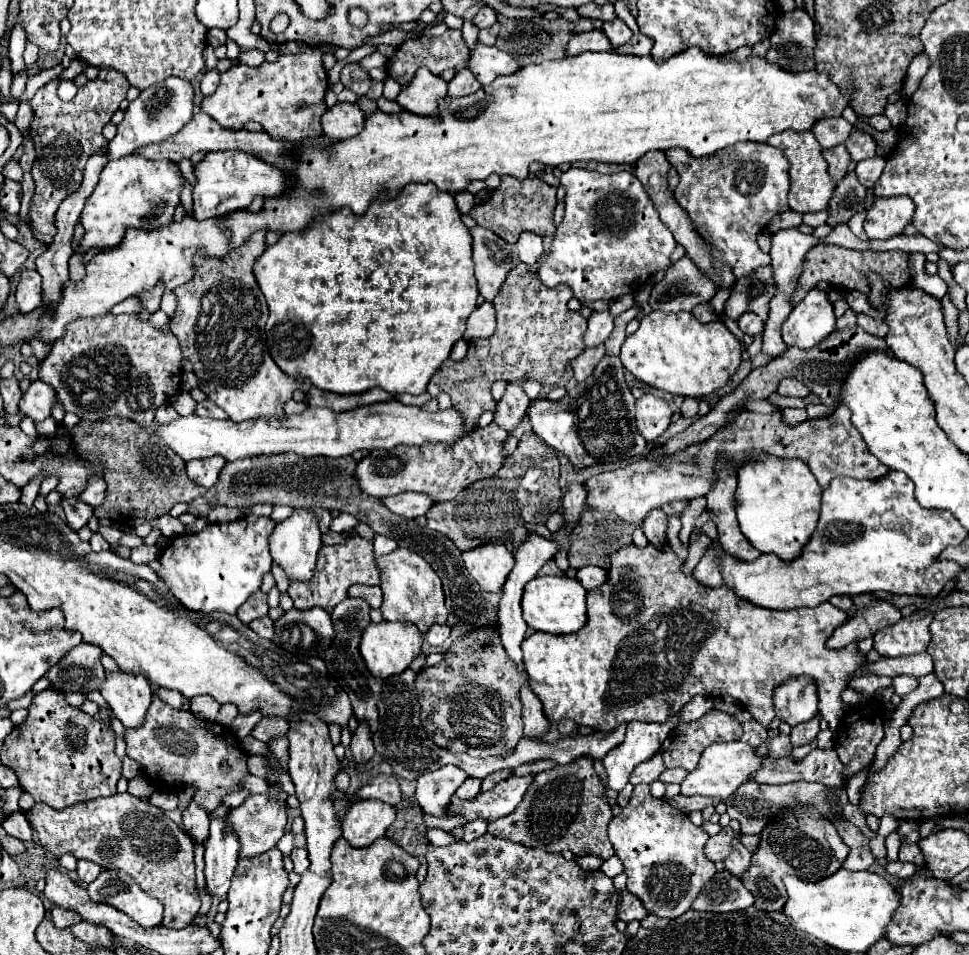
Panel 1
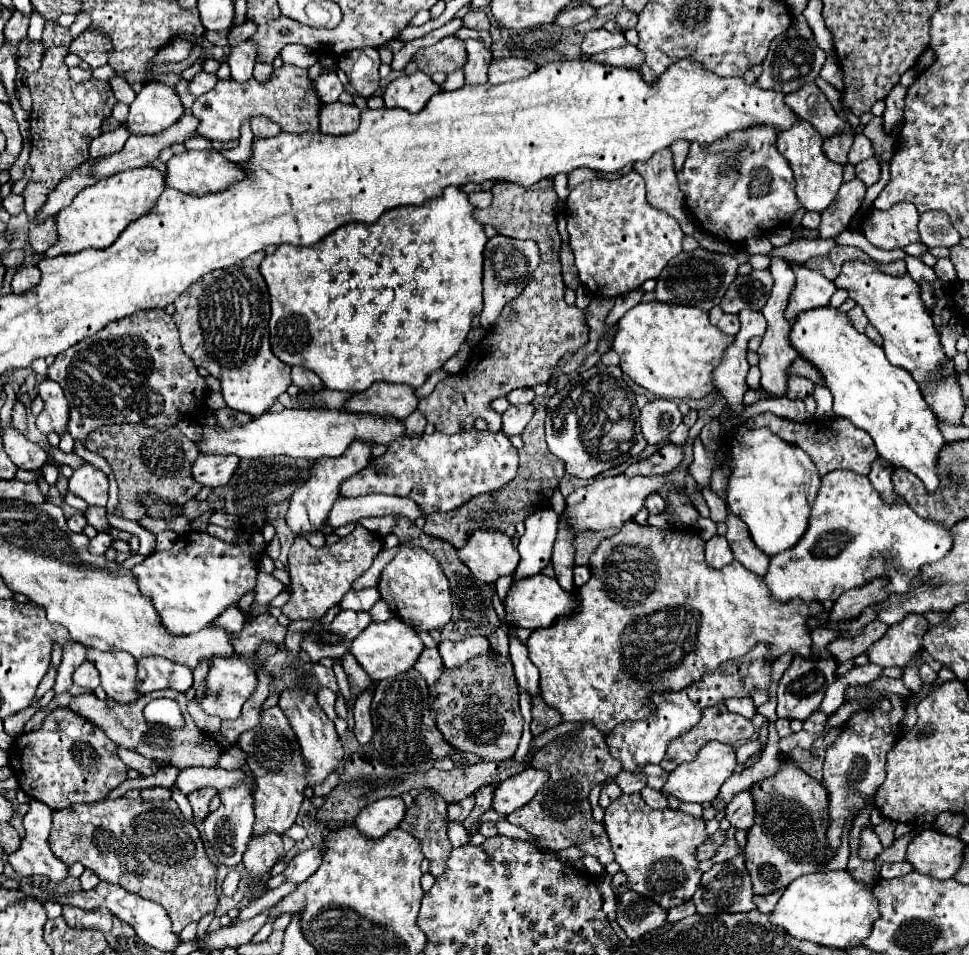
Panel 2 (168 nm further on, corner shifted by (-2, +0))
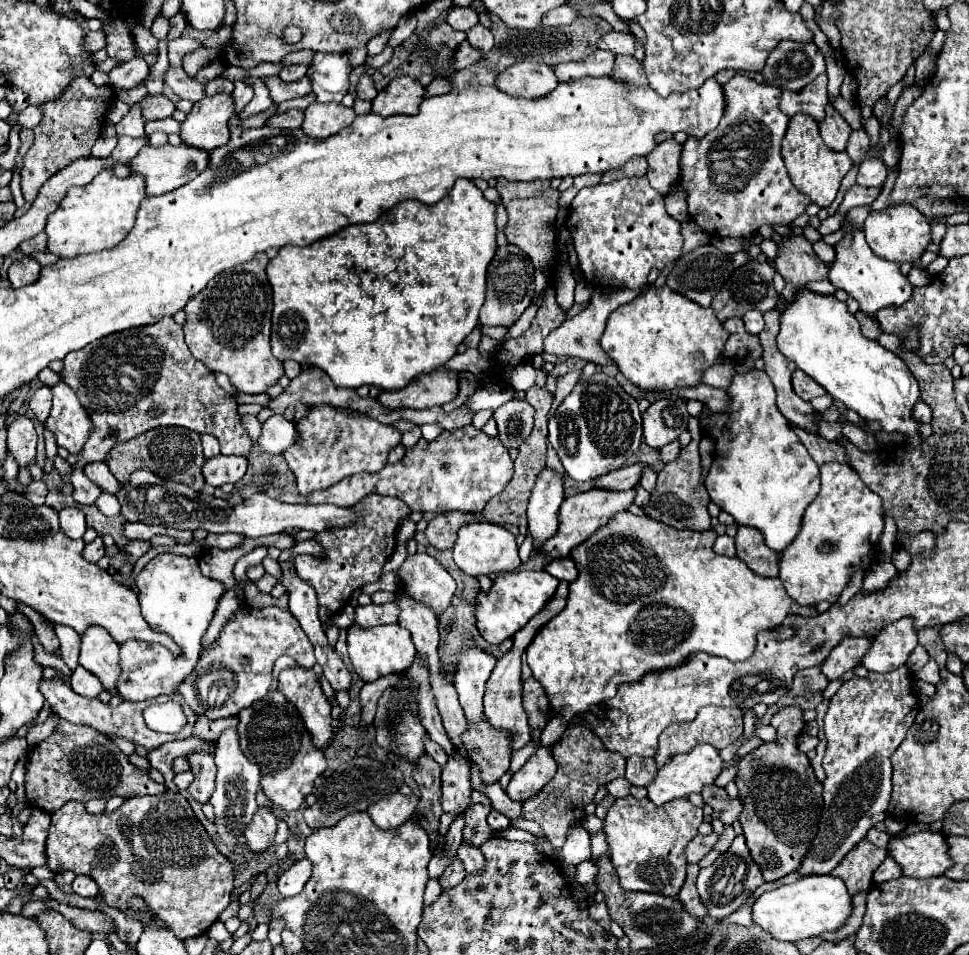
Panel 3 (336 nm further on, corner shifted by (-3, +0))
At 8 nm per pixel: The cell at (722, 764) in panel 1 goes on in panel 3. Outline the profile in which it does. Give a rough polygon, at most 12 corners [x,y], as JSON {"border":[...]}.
{"border":[[709,744],[671,756],[647,786],[661,806],[701,792],[723,770]]}

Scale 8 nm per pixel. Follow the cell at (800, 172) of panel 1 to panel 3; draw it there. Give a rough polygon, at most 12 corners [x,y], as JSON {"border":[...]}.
{"border":[[811,116],[791,118],[781,156],[793,184],[831,206],[853,164]]}

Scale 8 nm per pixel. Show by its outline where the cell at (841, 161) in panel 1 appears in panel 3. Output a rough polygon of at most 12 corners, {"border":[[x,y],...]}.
{"border":[[831,106],[819,122],[823,142],[845,150],[851,126]]}

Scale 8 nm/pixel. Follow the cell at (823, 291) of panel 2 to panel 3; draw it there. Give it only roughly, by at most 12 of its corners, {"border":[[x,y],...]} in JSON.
{"border":[[785,236],[773,264],[787,282],[787,302],[799,288],[835,292],[829,268],[805,236]]}

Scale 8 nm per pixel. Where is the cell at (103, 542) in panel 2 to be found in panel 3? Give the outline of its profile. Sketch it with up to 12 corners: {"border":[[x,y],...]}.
{"border":[[97,536],[85,546],[83,558],[97,562],[105,556],[103,540]]}

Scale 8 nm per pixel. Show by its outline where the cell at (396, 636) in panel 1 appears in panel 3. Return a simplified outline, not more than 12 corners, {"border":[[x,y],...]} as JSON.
{"border":[[399,624],[347,630],[351,664],[373,682],[415,660]]}

